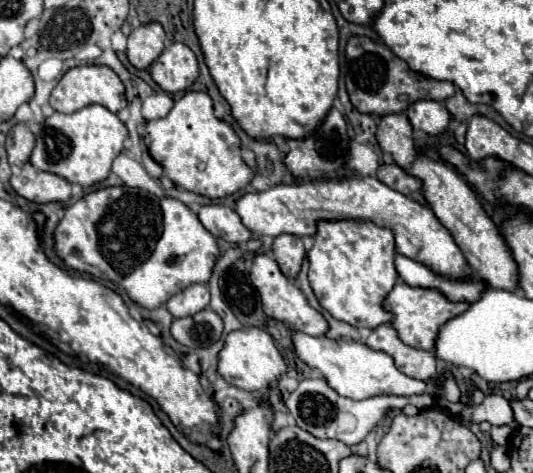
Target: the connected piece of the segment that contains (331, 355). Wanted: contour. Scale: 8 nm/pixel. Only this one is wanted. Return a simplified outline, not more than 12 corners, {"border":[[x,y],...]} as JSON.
{"border":[[290,330],[340,396],[424,394],[386,352]]}

